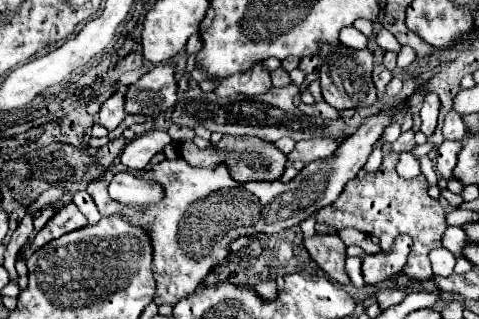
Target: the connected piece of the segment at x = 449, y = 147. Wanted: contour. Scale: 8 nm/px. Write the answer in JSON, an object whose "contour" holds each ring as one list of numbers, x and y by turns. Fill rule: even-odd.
{"contour":[[445,140,439,148,437,148,437,172,449,180,451,174,453,174,453,168,457,164,457,154,461,150,461,142,451,142,451,140]]}

